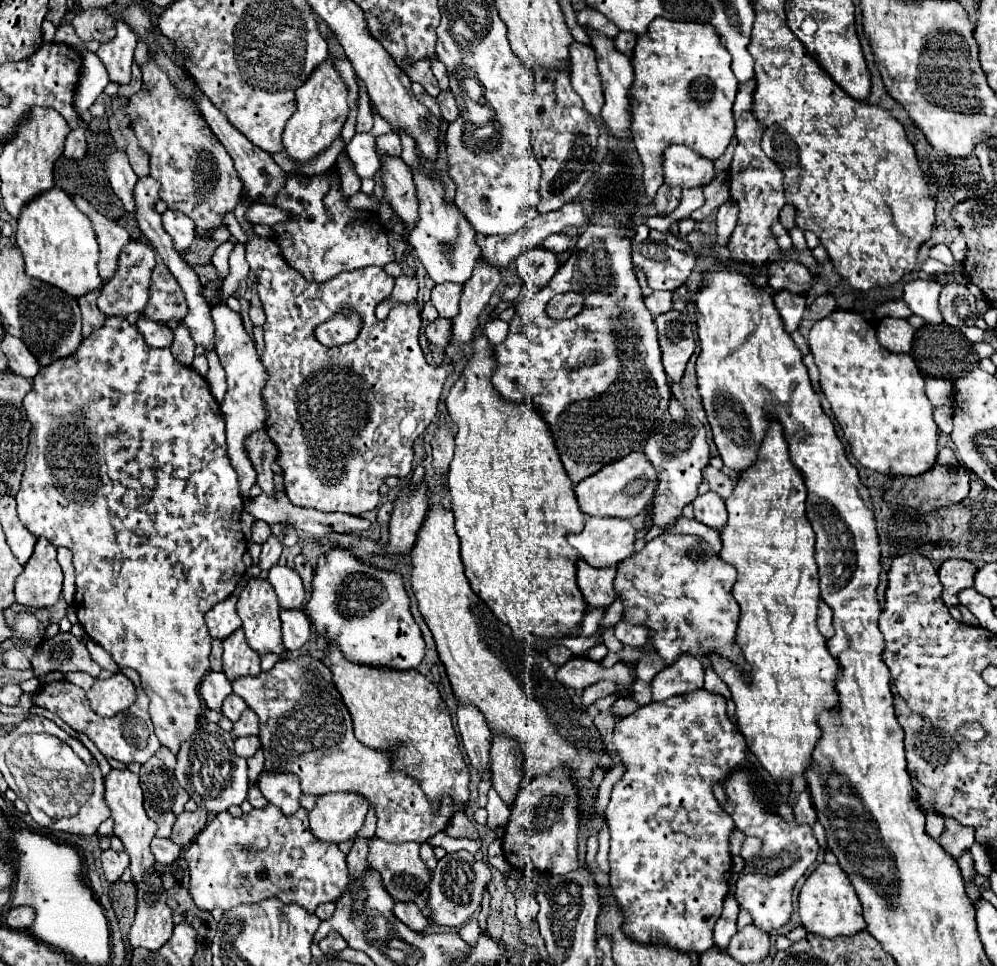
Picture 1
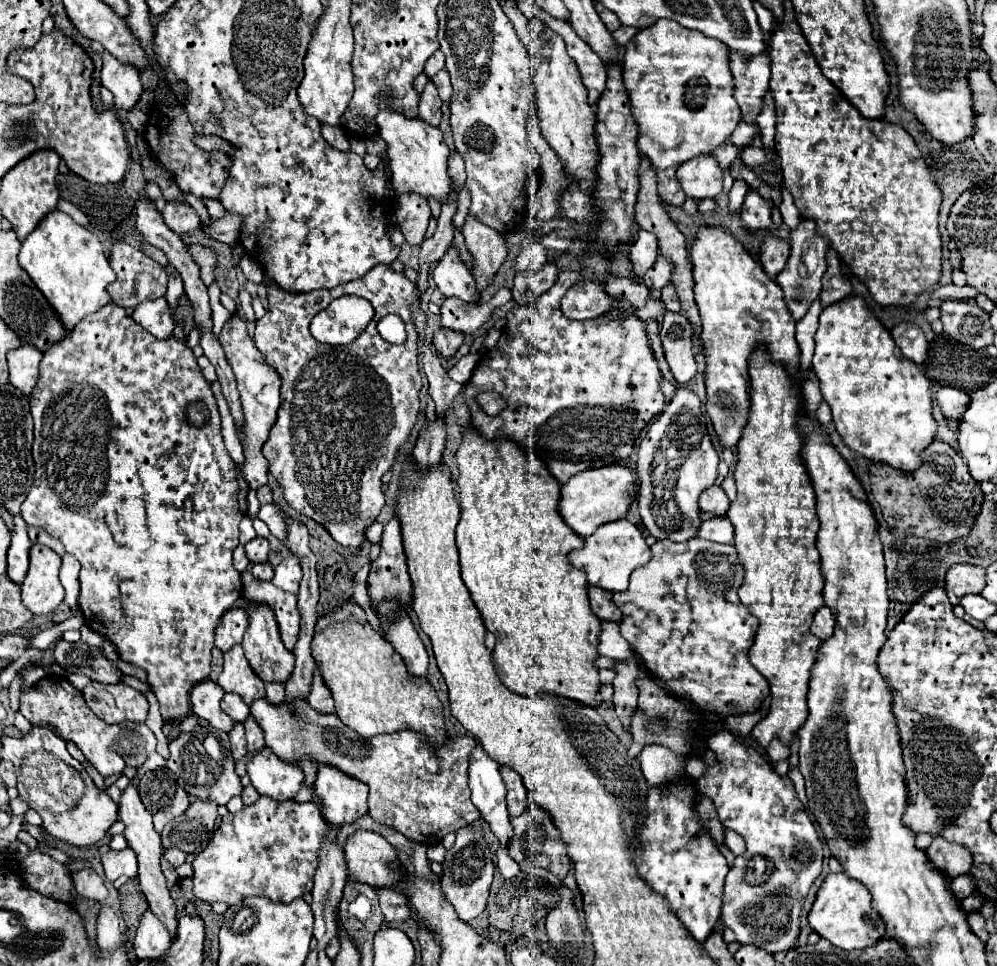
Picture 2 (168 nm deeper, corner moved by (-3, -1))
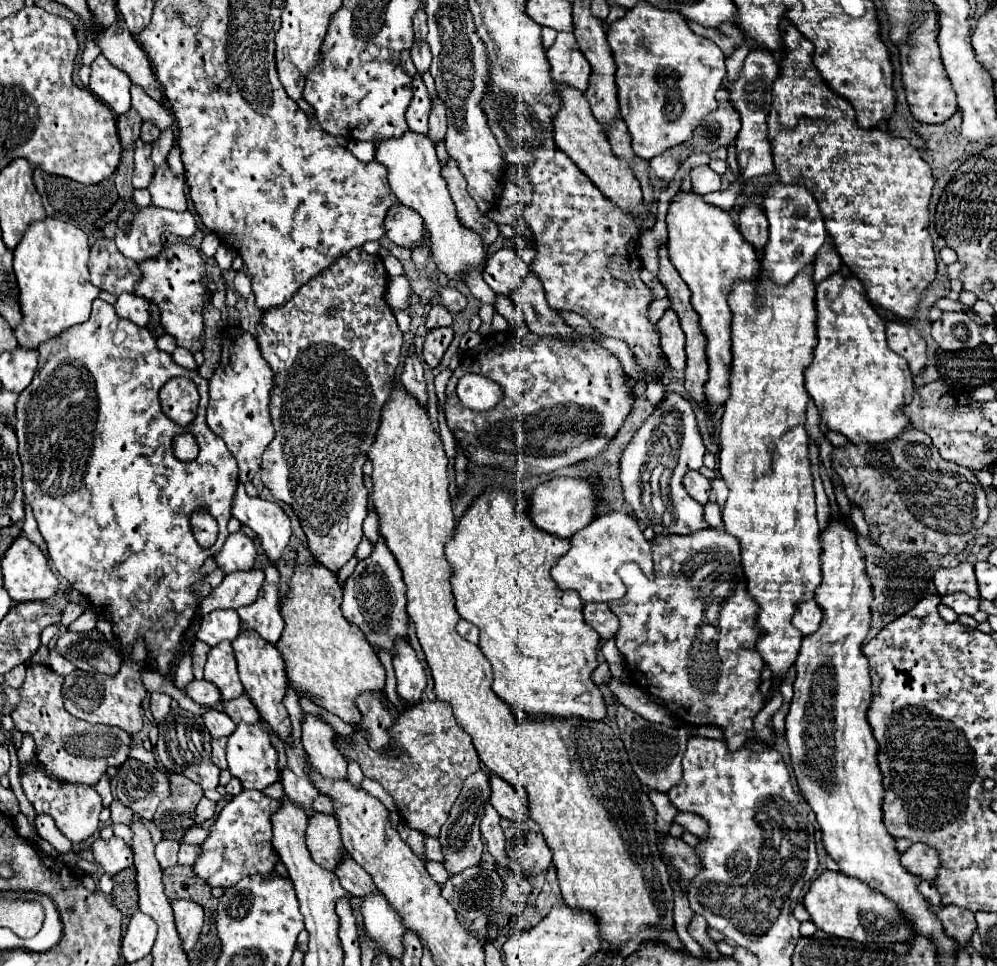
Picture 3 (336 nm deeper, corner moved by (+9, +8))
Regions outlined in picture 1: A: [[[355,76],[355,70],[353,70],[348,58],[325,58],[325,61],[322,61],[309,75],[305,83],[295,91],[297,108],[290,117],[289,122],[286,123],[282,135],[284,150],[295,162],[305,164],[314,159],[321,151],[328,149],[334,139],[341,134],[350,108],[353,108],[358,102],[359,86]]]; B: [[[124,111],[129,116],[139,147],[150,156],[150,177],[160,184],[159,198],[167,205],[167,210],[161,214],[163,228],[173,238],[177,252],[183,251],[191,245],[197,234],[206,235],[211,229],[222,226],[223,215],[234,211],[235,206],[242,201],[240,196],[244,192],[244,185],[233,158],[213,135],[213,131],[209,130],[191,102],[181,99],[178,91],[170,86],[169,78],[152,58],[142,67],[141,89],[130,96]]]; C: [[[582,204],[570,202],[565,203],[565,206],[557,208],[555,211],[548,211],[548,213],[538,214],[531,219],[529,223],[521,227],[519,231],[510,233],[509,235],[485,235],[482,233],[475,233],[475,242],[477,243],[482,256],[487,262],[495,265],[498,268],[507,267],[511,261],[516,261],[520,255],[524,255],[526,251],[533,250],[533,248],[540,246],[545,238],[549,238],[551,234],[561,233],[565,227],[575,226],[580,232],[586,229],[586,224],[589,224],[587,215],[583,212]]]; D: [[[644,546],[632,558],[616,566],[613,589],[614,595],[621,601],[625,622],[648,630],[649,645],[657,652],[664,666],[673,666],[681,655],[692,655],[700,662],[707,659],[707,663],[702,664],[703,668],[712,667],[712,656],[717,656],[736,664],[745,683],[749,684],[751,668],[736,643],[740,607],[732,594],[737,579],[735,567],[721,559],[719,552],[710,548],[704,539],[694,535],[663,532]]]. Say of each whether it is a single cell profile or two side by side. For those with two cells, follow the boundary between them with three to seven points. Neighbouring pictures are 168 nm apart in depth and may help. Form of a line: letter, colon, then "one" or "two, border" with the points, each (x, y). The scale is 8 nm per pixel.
A: two, border (334, 58), (333, 63), (348, 87), (346, 100), (350, 107)
B: two, border (167, 208), (184, 212), (194, 222), (194, 229), (198, 233)
C: one
D: one

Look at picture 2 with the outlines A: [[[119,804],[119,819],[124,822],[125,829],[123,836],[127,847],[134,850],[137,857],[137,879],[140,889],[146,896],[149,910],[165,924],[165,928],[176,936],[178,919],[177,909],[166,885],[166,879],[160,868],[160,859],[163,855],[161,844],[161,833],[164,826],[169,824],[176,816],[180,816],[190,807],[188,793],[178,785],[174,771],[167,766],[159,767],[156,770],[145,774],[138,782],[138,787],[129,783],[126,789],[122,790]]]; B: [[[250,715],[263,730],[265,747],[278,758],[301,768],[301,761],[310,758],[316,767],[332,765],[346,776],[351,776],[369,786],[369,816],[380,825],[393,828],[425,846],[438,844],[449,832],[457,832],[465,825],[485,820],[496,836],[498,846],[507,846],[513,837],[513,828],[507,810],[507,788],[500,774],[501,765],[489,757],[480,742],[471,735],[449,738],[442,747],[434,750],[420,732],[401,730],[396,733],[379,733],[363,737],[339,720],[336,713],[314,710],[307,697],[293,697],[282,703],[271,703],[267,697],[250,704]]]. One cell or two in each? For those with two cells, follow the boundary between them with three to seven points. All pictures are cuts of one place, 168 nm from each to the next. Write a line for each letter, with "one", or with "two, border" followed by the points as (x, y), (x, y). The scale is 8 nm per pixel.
A: two, border (137, 787), (143, 806), (152, 816), (153, 828), (160, 835)
B: two, border (476, 740), (468, 757), (468, 787), (471, 802), (481, 818)

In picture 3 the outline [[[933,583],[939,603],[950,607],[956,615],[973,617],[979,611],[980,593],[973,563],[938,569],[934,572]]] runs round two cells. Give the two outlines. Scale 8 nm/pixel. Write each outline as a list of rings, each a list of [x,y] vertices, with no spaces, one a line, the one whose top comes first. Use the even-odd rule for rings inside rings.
[[[963,562],[952,569],[938,569],[934,572],[933,583],[939,596],[958,592],[974,598],[980,595],[973,563]]]
[[[961,592],[941,595],[939,603],[950,607],[956,615],[973,617],[979,611],[979,598],[970,597],[970,595]]]

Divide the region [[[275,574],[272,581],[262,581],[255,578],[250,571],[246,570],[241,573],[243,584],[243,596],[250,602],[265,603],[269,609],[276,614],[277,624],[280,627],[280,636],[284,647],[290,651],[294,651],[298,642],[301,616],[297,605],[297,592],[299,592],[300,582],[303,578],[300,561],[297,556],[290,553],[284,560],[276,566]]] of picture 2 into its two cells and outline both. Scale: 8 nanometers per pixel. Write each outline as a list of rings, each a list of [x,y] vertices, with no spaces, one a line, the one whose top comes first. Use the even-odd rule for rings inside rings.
[[[290,553],[276,566],[274,572],[275,574],[271,581],[272,584],[280,588],[280,590],[285,590],[285,592],[297,595],[300,582],[303,578],[303,572],[300,561],[297,560],[297,556],[293,556],[292,553]]]
[[[250,571],[241,573],[243,596],[250,602],[265,603],[276,614],[280,636],[284,647],[294,651],[298,642],[301,616],[297,605],[297,595],[274,586],[271,581],[255,578]]]

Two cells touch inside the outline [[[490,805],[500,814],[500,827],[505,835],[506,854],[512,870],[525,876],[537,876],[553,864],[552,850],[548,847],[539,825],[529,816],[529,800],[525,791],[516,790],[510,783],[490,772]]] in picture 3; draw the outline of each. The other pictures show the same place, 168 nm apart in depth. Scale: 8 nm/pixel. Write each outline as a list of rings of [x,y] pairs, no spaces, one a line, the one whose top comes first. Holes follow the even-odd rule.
[[[490,772],[490,805],[501,818],[517,821],[529,816],[529,800],[525,791],[516,790],[510,783]]]
[[[530,816],[517,821],[501,818],[500,827],[505,835],[505,849],[512,870],[533,877],[553,864],[552,850],[539,825]]]

